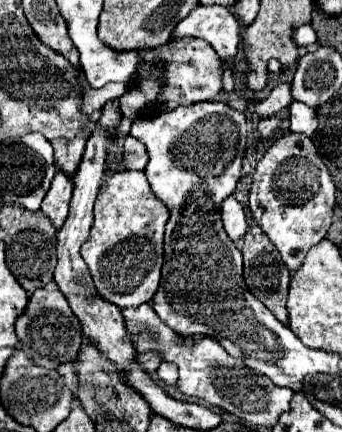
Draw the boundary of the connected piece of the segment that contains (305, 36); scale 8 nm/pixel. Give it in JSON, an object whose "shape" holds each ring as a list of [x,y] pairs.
{"shape":[[[302,25],[300,29],[296,29],[294,33],[294,41],[300,45],[300,47],[306,47],[310,43],[316,43],[316,31],[312,29],[312,25]]]}

